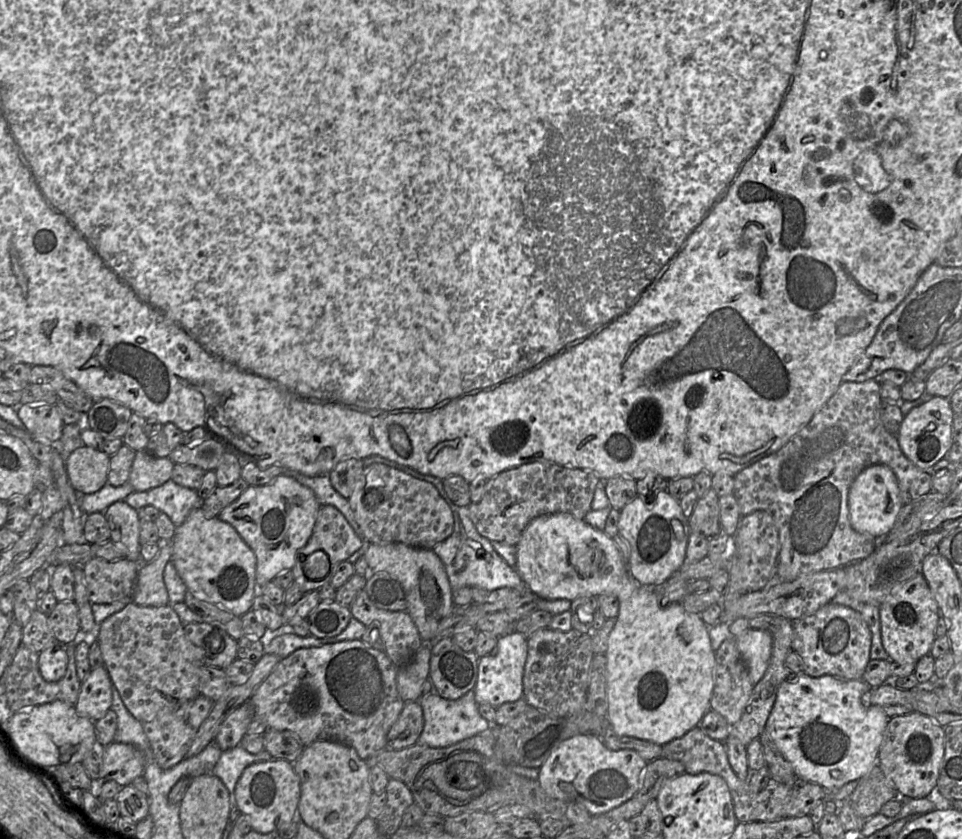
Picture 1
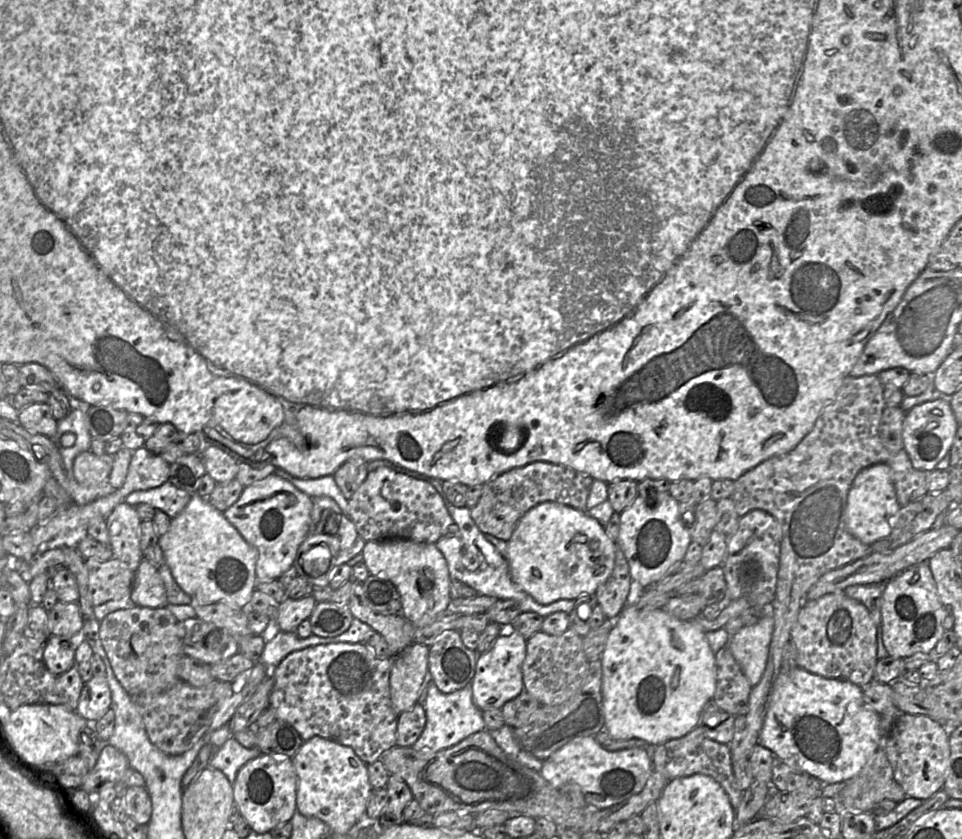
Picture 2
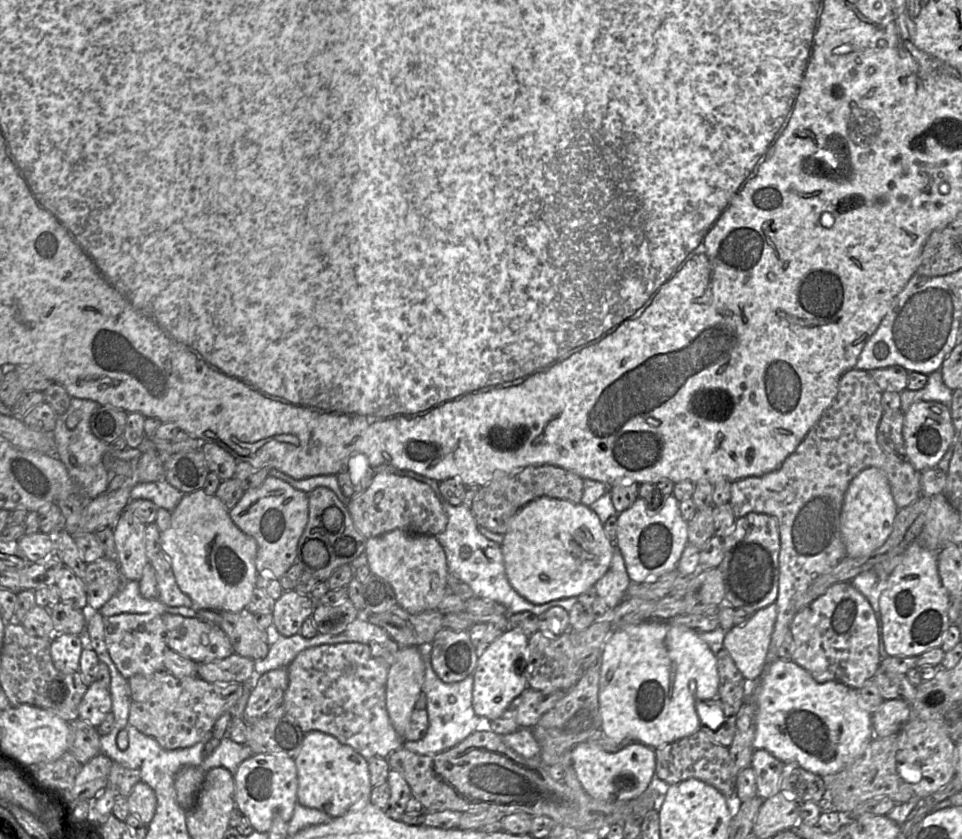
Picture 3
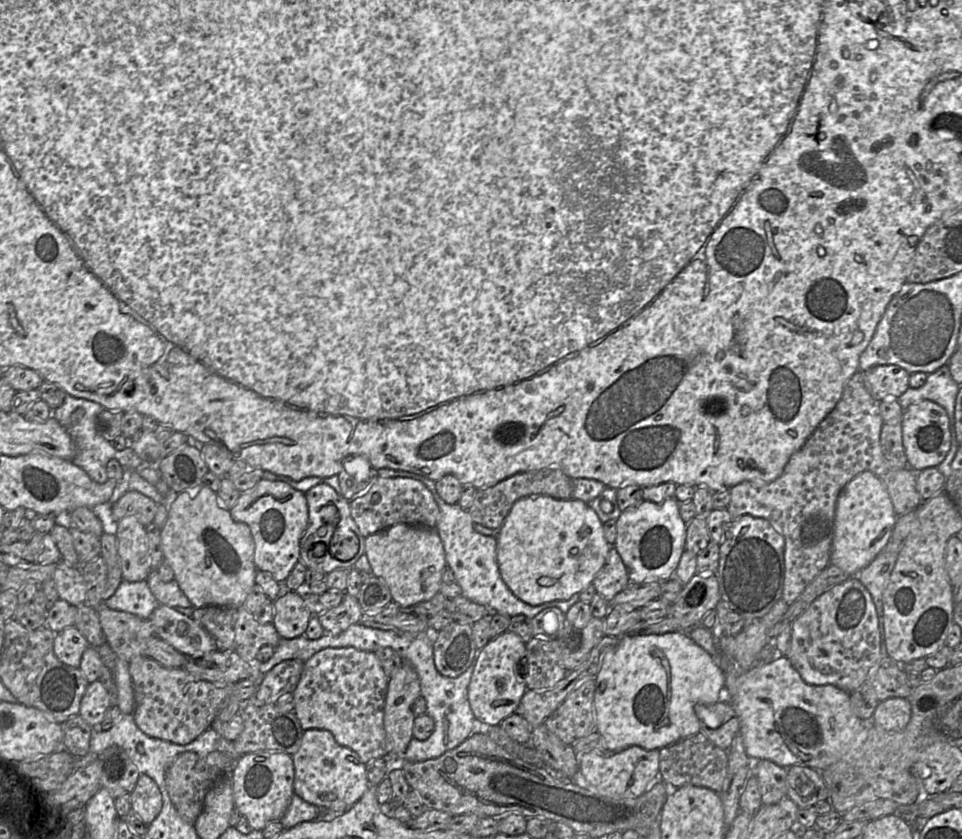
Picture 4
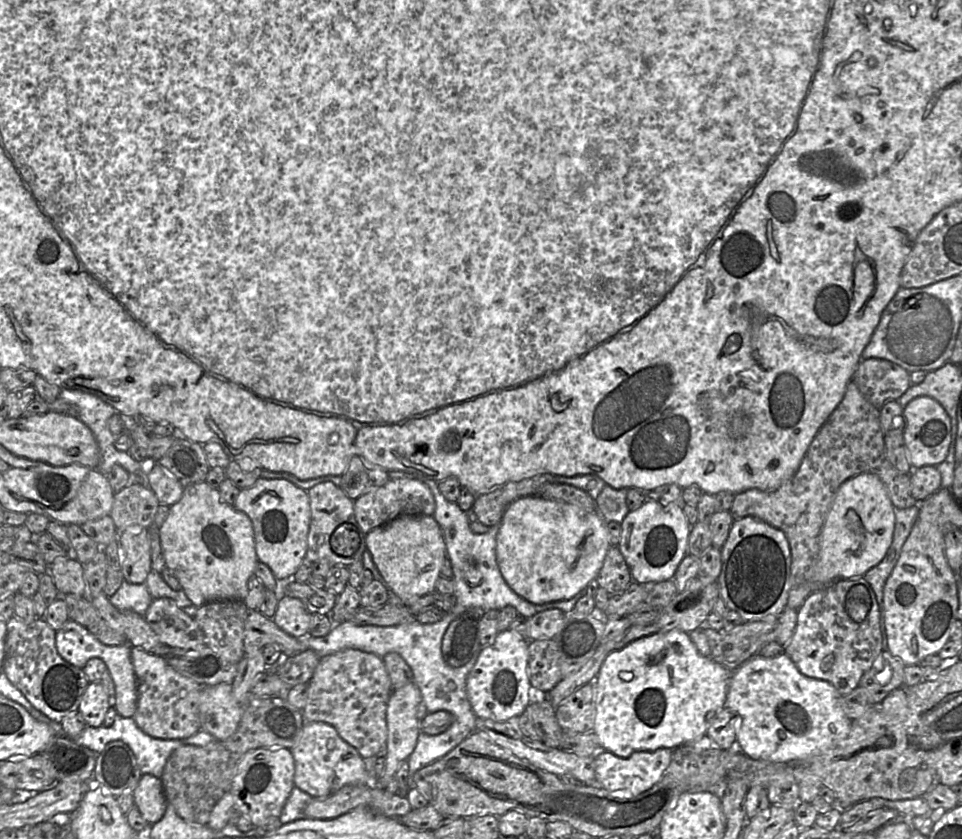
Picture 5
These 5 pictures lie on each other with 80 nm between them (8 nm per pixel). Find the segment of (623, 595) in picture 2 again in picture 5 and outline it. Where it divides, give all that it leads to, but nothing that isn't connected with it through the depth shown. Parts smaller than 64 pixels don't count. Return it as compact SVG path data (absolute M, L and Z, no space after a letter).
M610 546L596 580L610 595L624 591L633 581L629 566L617 546Z

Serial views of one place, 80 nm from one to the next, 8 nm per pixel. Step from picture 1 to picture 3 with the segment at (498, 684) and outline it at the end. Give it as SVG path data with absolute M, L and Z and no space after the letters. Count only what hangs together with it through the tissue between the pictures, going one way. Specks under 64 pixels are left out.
M507 630L478 656L473 672L472 705L481 721L491 721L499 717L509 708L511 702L528 687L524 672L519 669L520 663L527 666L529 662L528 641L529 638L523 633Z

